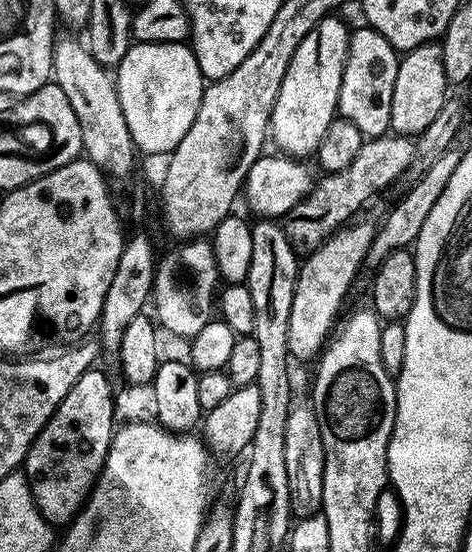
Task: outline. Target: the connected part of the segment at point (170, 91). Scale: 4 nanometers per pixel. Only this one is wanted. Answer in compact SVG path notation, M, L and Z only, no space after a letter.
M135 42L129 46L124 58L117 65L117 72L119 75L114 75L114 84L119 92L121 112L124 113L129 136L132 137L136 151L144 155L170 155L177 148L177 144L185 140L185 132L189 132L197 116L205 89L205 79L197 68L197 60L190 45L183 42Z

